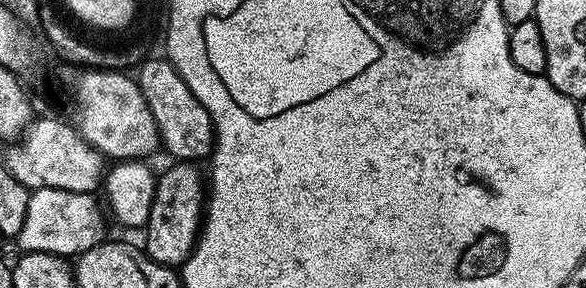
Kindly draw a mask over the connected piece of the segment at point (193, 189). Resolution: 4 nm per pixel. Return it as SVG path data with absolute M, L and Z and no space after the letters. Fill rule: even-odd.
M175 162L158 173L153 194L153 206L145 225L145 251L153 262L166 268L178 269L191 256L205 215L205 176L191 162Z

